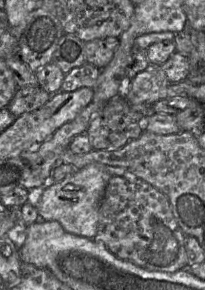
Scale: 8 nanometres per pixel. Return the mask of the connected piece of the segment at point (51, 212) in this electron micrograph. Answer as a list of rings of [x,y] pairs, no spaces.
[[[95,165],[77,169],[61,182],[43,191],[36,207],[38,215],[44,221],[57,221],[70,234],[93,239],[97,233],[100,204],[111,177],[108,172]]]

